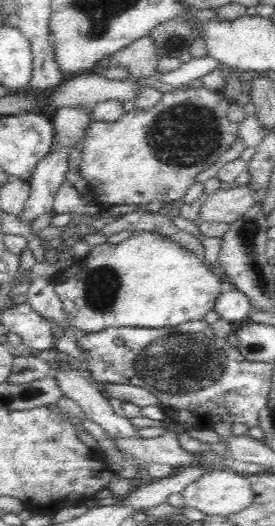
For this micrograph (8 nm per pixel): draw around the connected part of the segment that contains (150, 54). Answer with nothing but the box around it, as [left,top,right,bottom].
[101,33,158,78]

